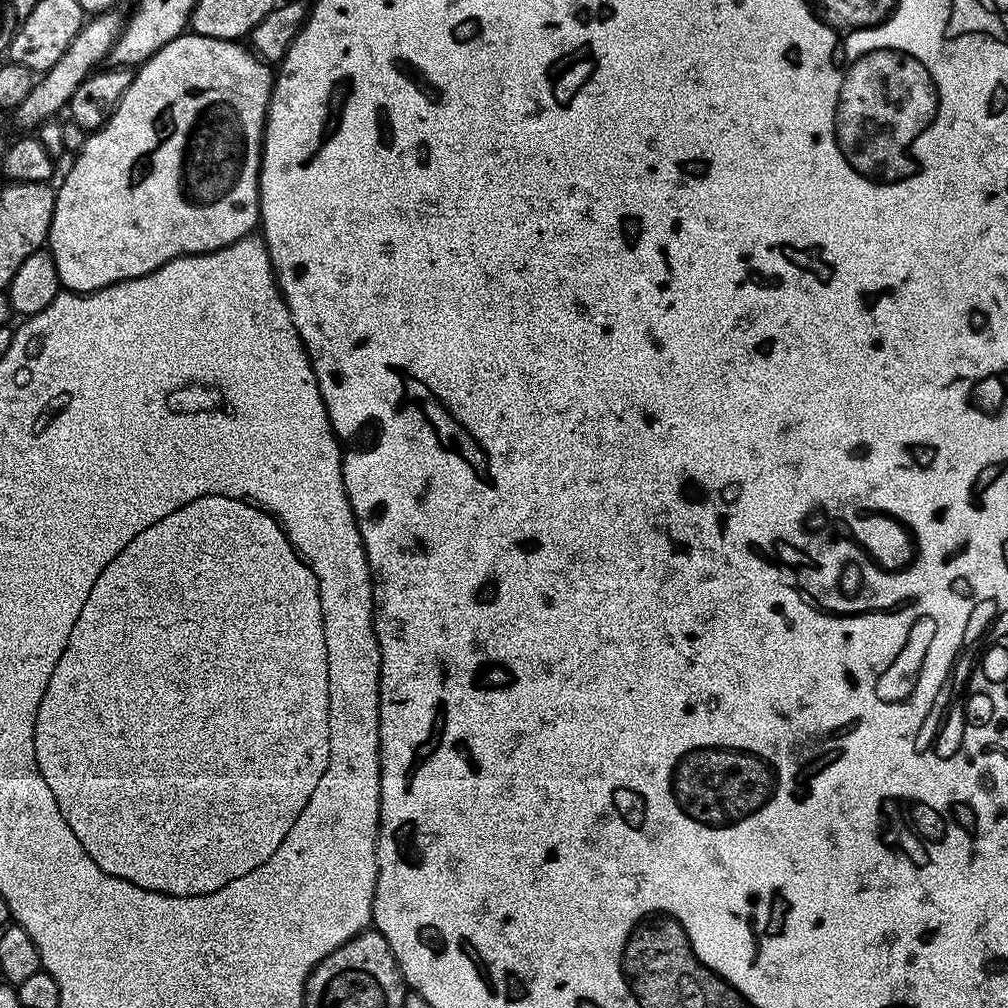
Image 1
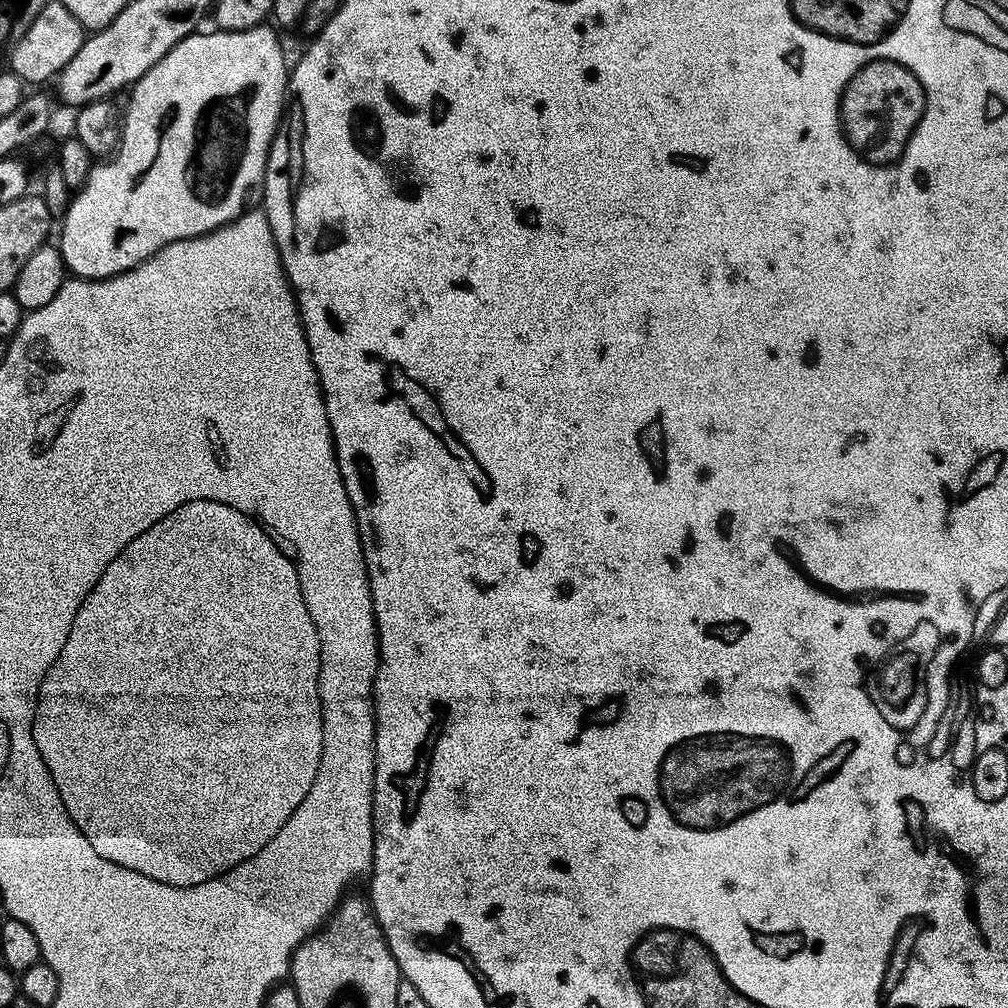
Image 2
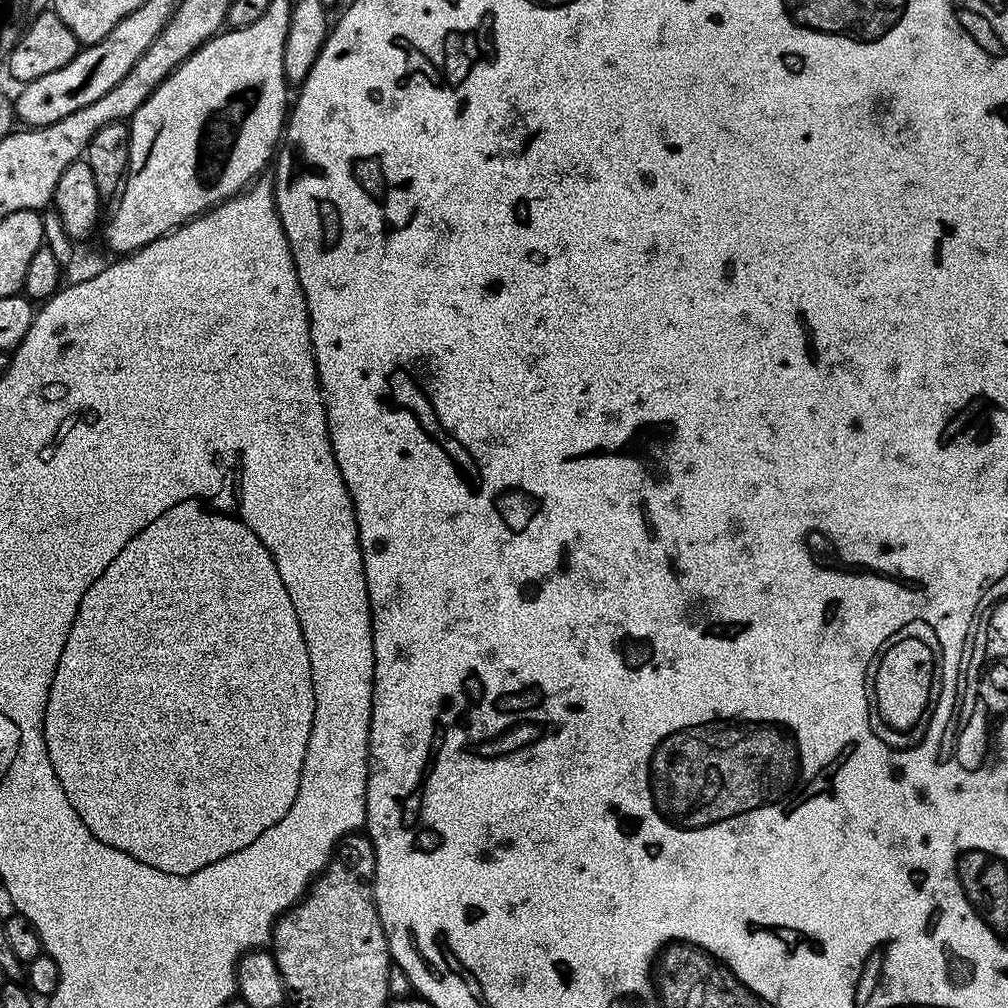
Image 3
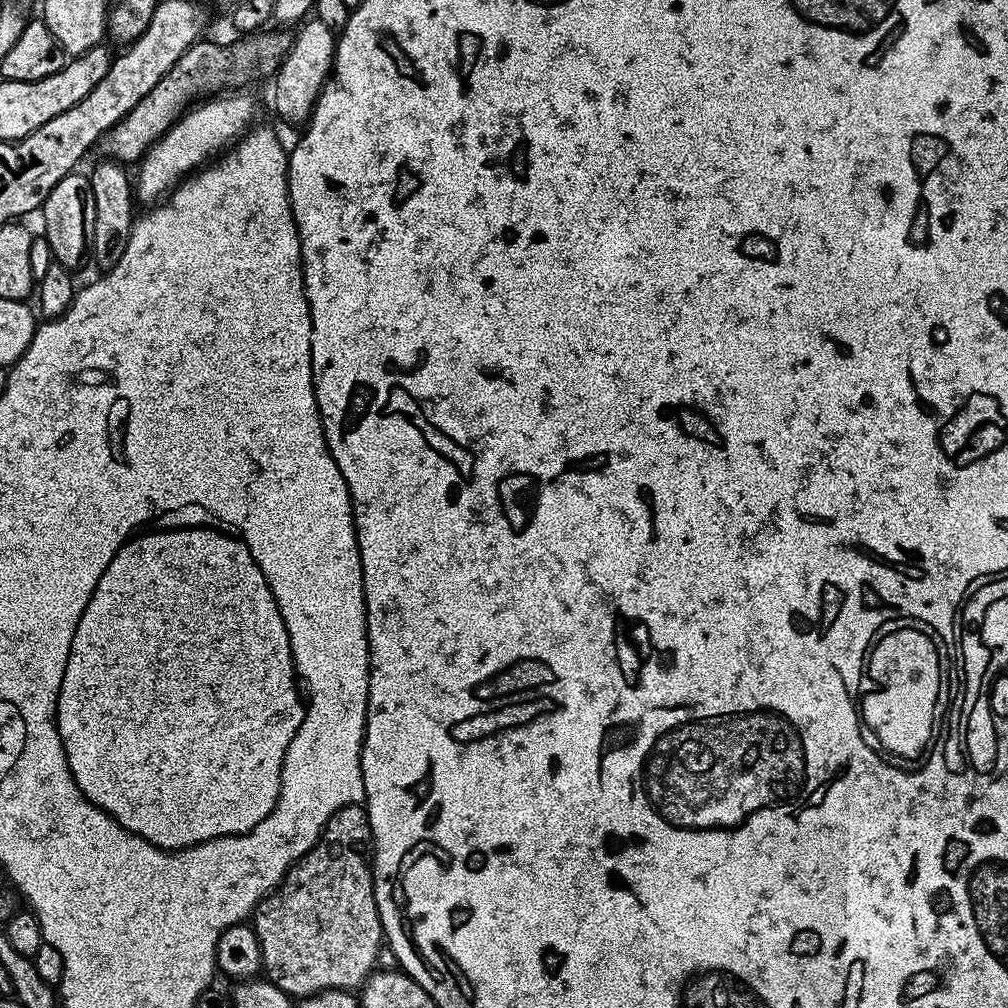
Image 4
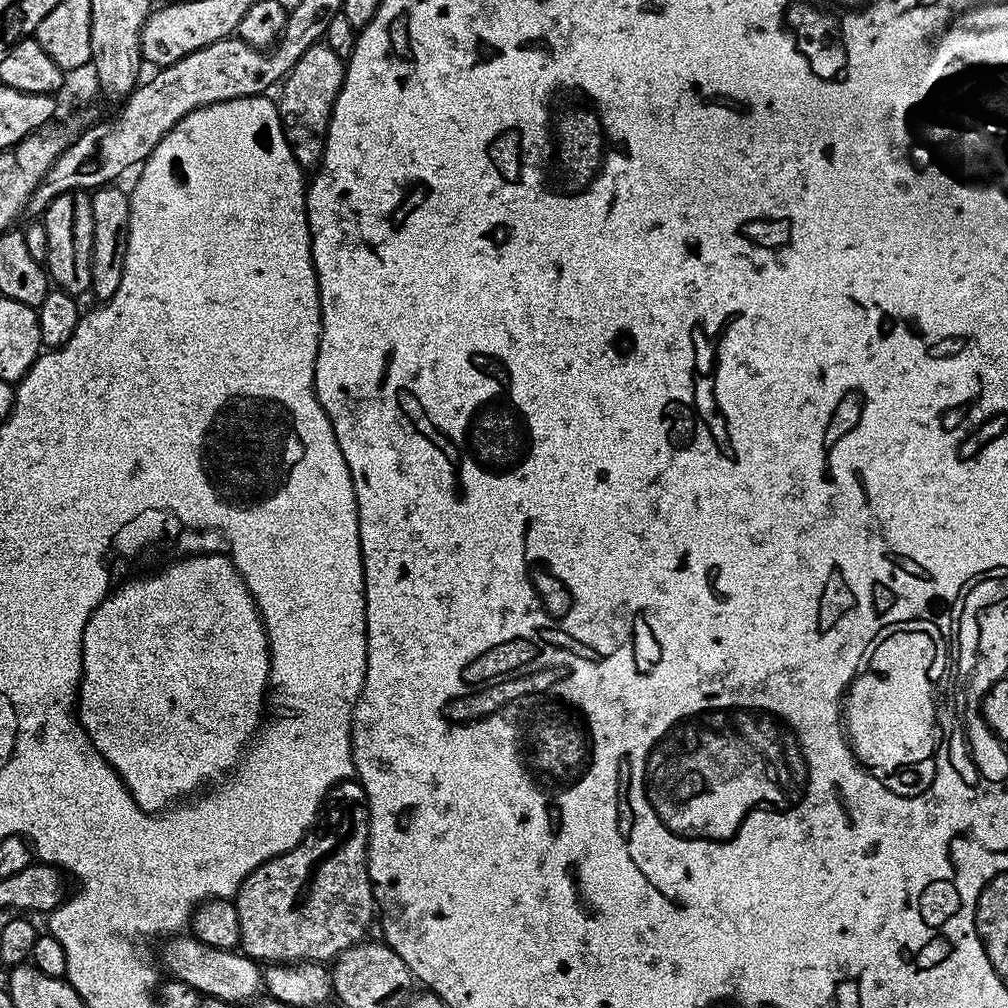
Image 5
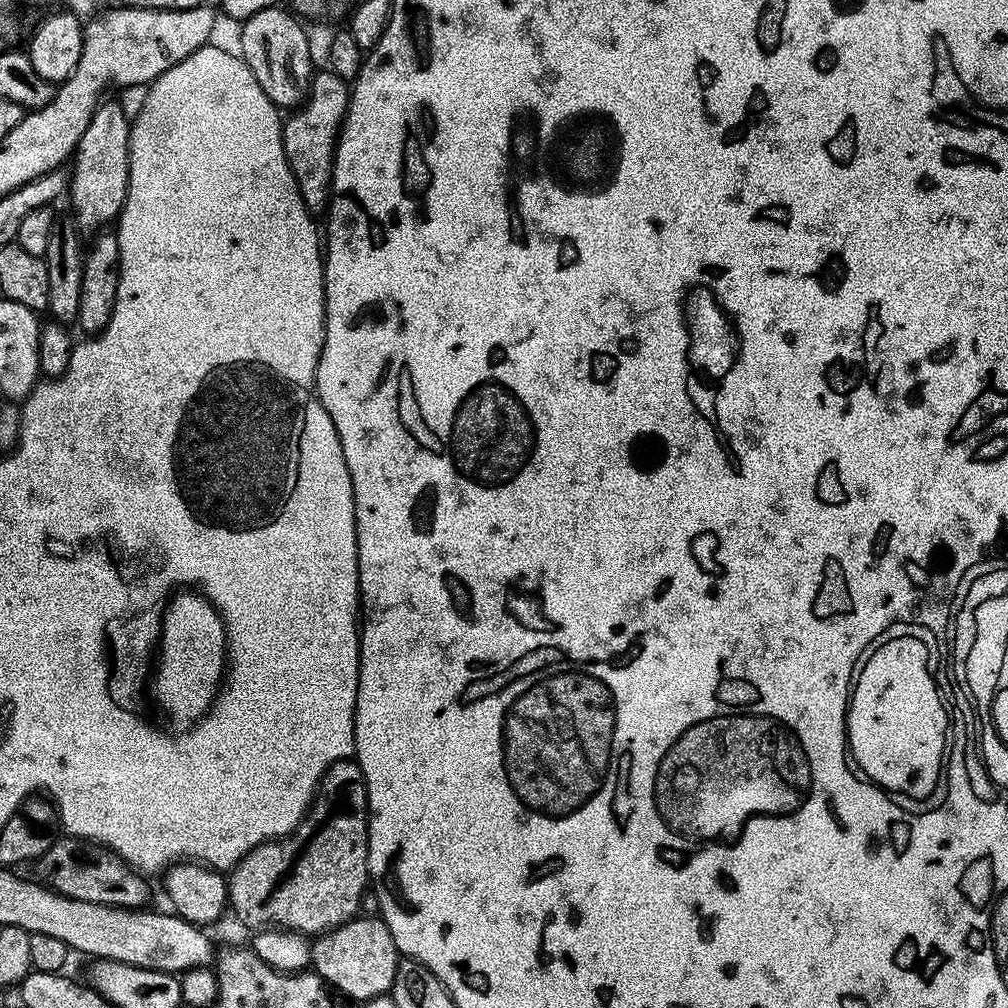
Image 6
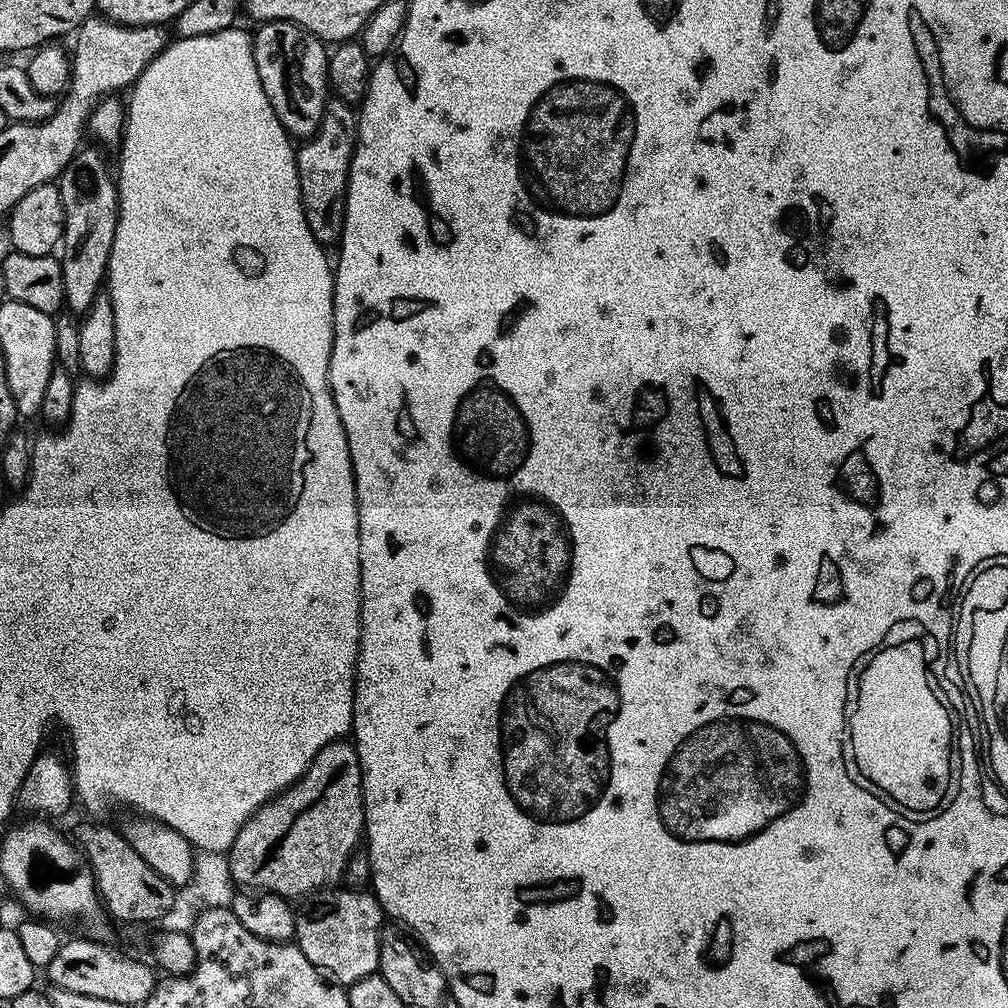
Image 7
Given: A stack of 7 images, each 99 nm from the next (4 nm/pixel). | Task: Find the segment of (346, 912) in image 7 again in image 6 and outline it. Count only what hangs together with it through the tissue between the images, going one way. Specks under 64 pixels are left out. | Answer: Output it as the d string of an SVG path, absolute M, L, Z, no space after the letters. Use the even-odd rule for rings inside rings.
M357 915L339 928L311 941L311 967L325 985L331 986L349 1001L363 1002L391 993L394 974L402 959L390 930L379 915Z

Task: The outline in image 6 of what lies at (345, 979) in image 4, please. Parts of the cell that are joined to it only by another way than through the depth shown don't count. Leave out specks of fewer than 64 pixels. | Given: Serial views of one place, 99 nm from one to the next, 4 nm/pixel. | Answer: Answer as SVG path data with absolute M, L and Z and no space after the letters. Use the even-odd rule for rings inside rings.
M355 759L329 766L300 825L289 836L247 852L226 883L230 908L250 930L271 926L315 938L353 919L361 911L364 887L370 884L368 791Z

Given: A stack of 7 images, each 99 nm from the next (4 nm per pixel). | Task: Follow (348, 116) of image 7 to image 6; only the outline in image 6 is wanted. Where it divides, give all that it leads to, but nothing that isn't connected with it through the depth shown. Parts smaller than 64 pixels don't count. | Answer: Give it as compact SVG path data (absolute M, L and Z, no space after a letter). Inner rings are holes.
M331 70L317 71L309 83L308 95L289 115L293 116L289 120L287 117L282 124L284 153L298 182L302 202L313 214L323 213L328 207L332 187L332 157L336 155L340 125L348 112L349 95L349 81Z

